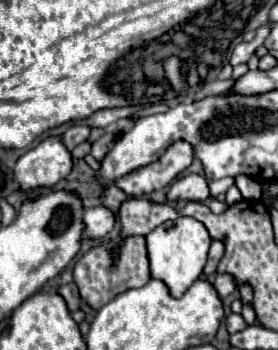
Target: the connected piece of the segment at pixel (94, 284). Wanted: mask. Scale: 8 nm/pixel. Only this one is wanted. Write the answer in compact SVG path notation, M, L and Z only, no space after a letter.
M128 237L126 241L122 241L118 245L120 257L116 261L116 265L112 265L110 253L106 245L98 245L92 247L88 253L84 253L76 265L74 265L74 283L80 289L80 297L92 307L92 309L102 309L104 305L108 305L114 297L118 297L120 293L128 291L128 289L136 289L142 287L150 281L150 271L148 271L148 257L146 257L146 241L144 237Z

